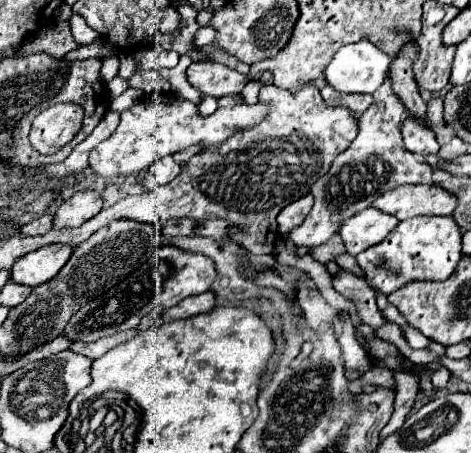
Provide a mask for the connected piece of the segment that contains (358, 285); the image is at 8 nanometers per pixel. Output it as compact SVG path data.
M342 271L342 275L334 279L334 289L338 293L342 293L356 307L360 321L368 323L374 331L388 323L388 319L380 313L380 309L376 305L374 291L362 279L358 279L356 275Z

